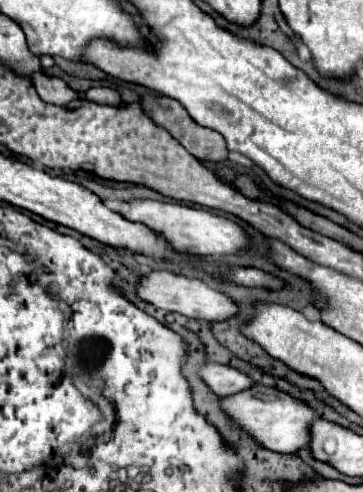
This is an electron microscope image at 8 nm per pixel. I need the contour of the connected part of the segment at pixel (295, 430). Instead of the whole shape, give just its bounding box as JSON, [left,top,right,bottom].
[222,386,318,452]

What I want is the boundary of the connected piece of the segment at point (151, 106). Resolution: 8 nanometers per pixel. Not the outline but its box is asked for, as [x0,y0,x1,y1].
[142,96,228,162]

